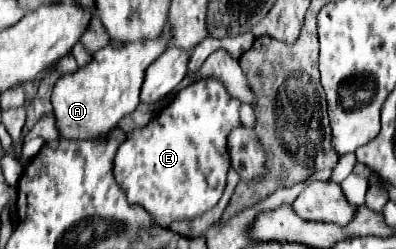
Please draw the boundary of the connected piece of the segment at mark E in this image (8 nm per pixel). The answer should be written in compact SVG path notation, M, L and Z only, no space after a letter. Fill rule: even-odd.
M200 78L188 88L180 90L172 104L142 128L128 132L126 142L118 148L114 158L114 176L116 182L126 192L128 202L142 204L150 214L156 226L170 226L172 220L196 218L202 212L216 206L226 186L226 172L230 168L228 158L228 134L240 124L238 118L240 102L232 98L224 84L216 78Z

